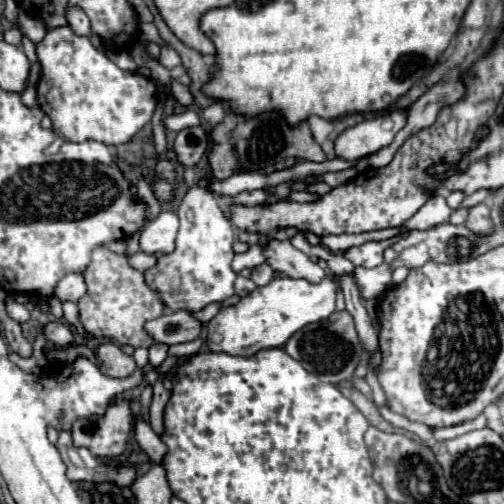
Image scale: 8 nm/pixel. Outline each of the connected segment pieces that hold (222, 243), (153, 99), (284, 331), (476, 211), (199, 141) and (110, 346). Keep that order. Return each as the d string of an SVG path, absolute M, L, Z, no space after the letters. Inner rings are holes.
M198 181L196 187L188 189L184 201L178 207L180 229L176 237L176 249L156 261L154 267L144 271L146 285L158 293L164 305L172 311L200 311L208 303L226 301L234 295L234 279L230 263L234 257L232 241L234 227L226 213L220 209L216 197L208 189L208 181Z
M70 27L50 29L46 37L36 43L36 55L42 65L42 75L38 83L38 105L42 111L52 119L52 129L56 133L53 146L44 150L47 154L59 151L64 141L100 141L104 145L120 145L130 141L150 119L158 103L158 89L150 77L140 75L138 71L124 71L114 65L104 51L98 51L88 37L78 37L72 33Z
M276 277L268 285L256 287L250 295L242 297L240 303L220 309L220 313L208 323L206 345L210 351L228 353L236 357L250 357L260 349L282 347L304 325L324 321L334 313L338 287L338 277L324 277L318 285L308 283L304 279Z
M476 205L470 209L466 227L476 233L476 235L488 235L492 233L492 219L490 219L490 209L486 205Z
M188 127L176 135L174 153L176 161L184 167L194 167L210 149L210 137L202 127Z
M102 343L98 347L98 359L102 361L102 367L104 367L104 373L108 377L126 377L130 373L136 371L136 363L134 363L134 357L122 353L122 349L116 345L116 343Z

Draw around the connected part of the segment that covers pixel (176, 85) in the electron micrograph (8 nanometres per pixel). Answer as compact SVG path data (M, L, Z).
M172 79L172 95L174 95L182 105L186 105L186 107L192 105L192 95L190 95L188 87L184 87L184 85L182 85L180 81L176 81L176 79Z

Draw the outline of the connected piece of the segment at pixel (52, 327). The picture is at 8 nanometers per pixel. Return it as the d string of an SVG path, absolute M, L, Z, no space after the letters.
M50 321L48 325L42 325L42 331L54 347L68 347L74 341L74 333L64 321Z

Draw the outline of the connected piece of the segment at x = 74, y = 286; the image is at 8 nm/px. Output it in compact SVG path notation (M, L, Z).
M68 273L58 285L54 295L60 301L78 301L86 293L86 281L82 273Z

